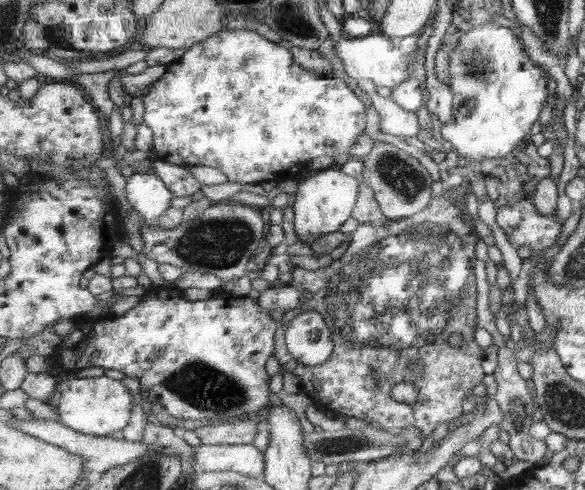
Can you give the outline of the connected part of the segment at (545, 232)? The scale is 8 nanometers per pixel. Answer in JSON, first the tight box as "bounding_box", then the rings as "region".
{"bounding_box":[496,195,565,258],"region":[[[531,195],[515,204],[499,207],[496,222],[515,248],[532,248],[531,258],[545,256],[545,252],[559,242],[565,226],[556,213],[543,215]]]}

